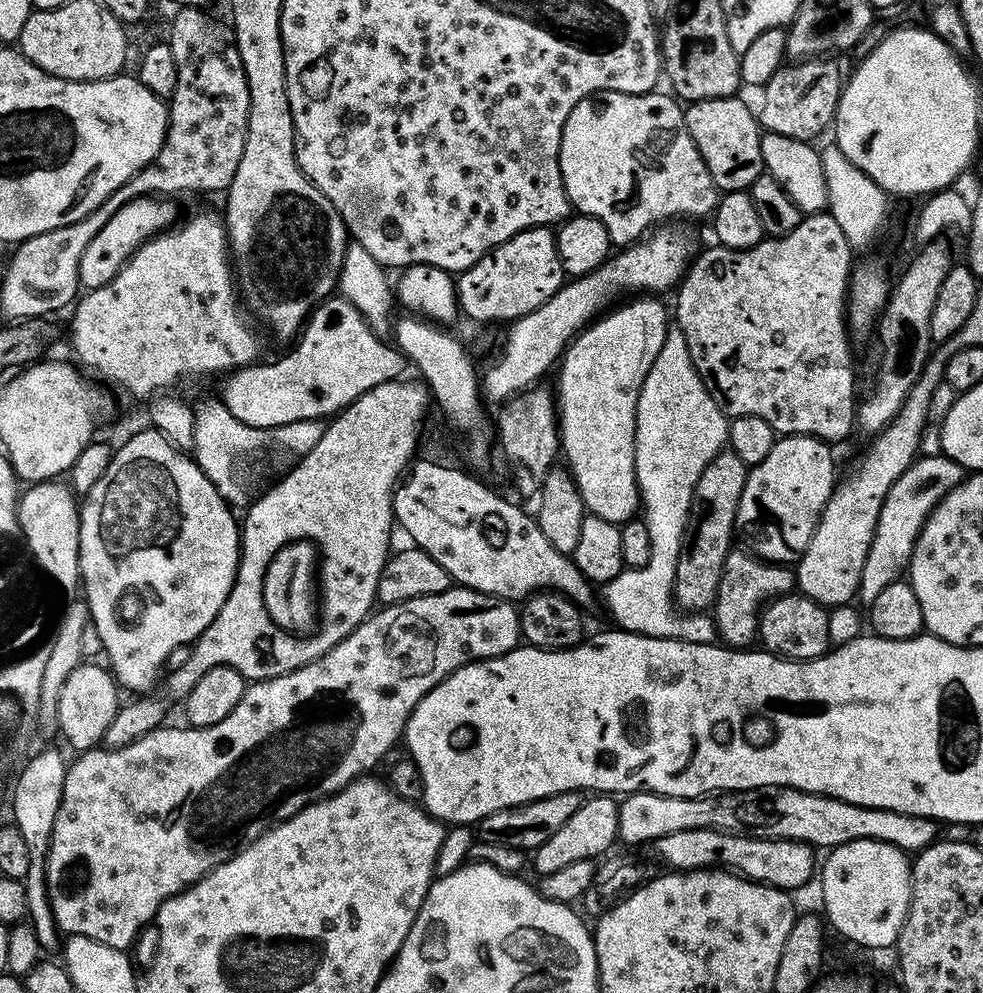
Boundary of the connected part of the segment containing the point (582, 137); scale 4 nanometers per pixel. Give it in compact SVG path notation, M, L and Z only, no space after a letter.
M653 90L642 94L626 94L625 92L596 92L593 96L582 98L574 110L570 110L570 118L566 118L566 126L562 130L562 142L560 143L560 169L562 170L562 182L568 195L568 201L573 209L581 216L593 216L598 218L606 226L606 232L610 234L613 245L627 246L635 244L649 230L663 225L665 222L675 221L677 218L692 218L688 216L704 216L715 209L718 192L710 178L710 170L706 170L706 162L702 162L702 154L698 154L698 146L690 138L684 121L684 108L679 99L673 98L667 91Z

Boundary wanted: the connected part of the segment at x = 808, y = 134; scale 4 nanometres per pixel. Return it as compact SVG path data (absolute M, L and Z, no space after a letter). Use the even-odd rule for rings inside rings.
M809 58L782 66L762 85L764 97L758 107L758 119L764 132L784 134L786 138L815 141L833 127L836 107L842 91L840 68L832 58Z

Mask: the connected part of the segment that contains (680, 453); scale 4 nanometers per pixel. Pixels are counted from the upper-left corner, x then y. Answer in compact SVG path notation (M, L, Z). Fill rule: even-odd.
M674 322L669 323L666 330L666 342L662 342L662 350L658 350L658 358L654 358L654 366L650 366L650 374L646 374L646 382L642 382L642 394L638 398L638 410L636 411L636 445L634 446L634 470L636 471L636 487L640 489L640 502L642 505L642 519L650 530L650 562L641 568L625 568L619 572L610 583L603 585L604 600L612 607L612 612L616 615L617 629L626 632L636 632L640 636L653 636L654 638L666 638L667 640L685 640L695 644L703 644L710 636L710 620L704 614L685 614L678 607L672 595L674 586L674 570L678 566L678 554L684 541L684 529L688 526L688 514L692 511L692 495L696 489L698 478L702 470L706 470L708 463L713 460L728 442L728 421L729 417L716 405L714 398L710 398L710 390L702 382L698 370L694 370L694 362L690 358L690 346L686 346L686 334Z

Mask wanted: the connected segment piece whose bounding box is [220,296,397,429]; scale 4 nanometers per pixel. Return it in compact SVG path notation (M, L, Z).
M331 296L313 307L295 341L296 346L288 354L268 364L257 362L235 369L225 377L226 382L220 392L220 399L236 420L258 429L337 415L366 390L384 381L397 379L392 372L392 356L397 349L384 343L386 342L381 337L371 331L354 305L344 297Z

